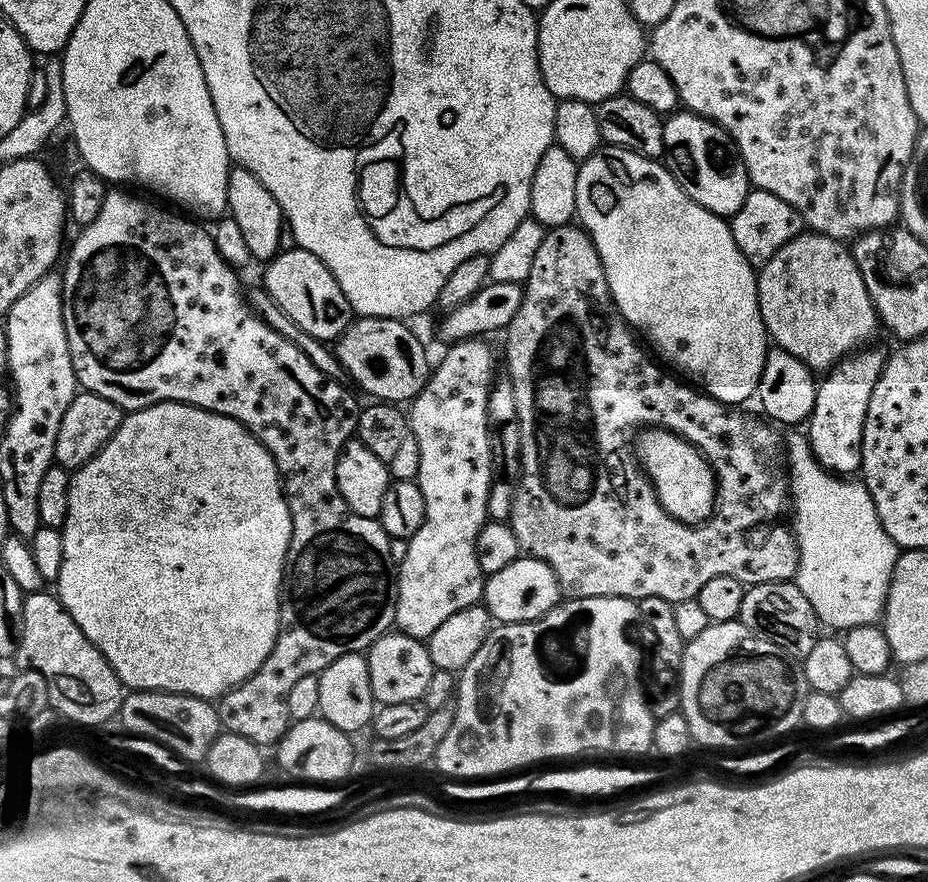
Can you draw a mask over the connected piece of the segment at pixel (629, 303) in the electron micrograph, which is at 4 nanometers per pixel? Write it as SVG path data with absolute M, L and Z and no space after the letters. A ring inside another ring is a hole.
M601 146L596 149L593 156L579 161L578 184L574 186L574 202L576 203L575 219L594 242L598 250L598 258L602 258L611 303L615 311L619 312L620 317L624 319L624 323L635 329L645 341L648 339L673 364L671 367L677 373L685 372L680 374L699 385L706 395L713 396L718 402L729 406L744 406L748 399L753 399L758 390L758 382L762 378L766 354L770 347L770 337L768 331L764 329L764 319L760 313L760 303L756 293L757 269L745 258L742 250L738 250L731 223L725 217L714 215L710 210L698 206L698 202L690 199L660 160L651 160L625 148L611 146Z

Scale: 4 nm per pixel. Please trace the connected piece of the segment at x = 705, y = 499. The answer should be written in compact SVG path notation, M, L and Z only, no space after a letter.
M648 426L635 437L634 455L666 514L684 524L697 526L712 518L718 495L716 469L712 467L711 459L697 445L667 428Z

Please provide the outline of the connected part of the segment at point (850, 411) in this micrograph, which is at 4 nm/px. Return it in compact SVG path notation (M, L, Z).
M865 346L836 361L816 385L814 410L806 421L806 439L816 461L833 474L856 474L860 470L866 410L870 410L870 394L878 386L886 359L886 352L872 347Z

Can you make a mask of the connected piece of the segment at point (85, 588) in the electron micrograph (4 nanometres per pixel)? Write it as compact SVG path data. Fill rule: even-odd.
M168 400L165 404L155 404L149 408L143 408L137 412L130 412L125 415L124 420L118 426L114 438L102 446L102 450L90 462L83 464L81 468L75 469L71 473L70 482L70 506L66 510L66 522L62 529L64 537L62 538L62 570L60 577L54 582L55 591L60 597L60 603L78 622L82 634L98 646L98 650L110 662L114 674L118 674L121 684L128 690L162 690L163 692L177 692L187 696L197 696L203 700L215 701L217 698L229 692L234 686L238 686L246 678L250 678L266 662L270 650L276 641L276 635L280 632L280 593L282 591L282 581L284 579L284 560L288 556L288 543L292 537L292 519L288 509L288 497L284 494L284 486L280 479L280 471L276 468L274 458L262 447L260 441L248 433L238 422L234 422L225 416L219 416L217 412L207 412L201 408L195 408L189 404L175 404Z

